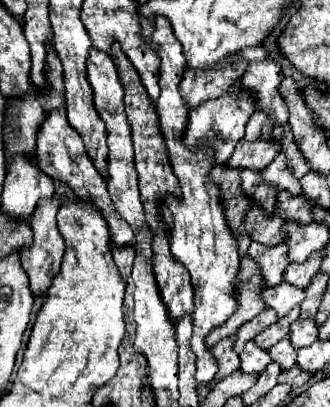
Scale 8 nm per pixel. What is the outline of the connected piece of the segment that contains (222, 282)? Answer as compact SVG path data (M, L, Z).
M156 16L154 18L154 32L150 40L158 46L158 56L162 60L160 64L160 98L156 102L156 110L160 116L160 126L162 134L168 146L170 154L170 164L172 170L178 178L180 192L182 196L172 200L164 200L164 204L170 208L174 214L174 226L172 226L172 242L170 242L170 252L176 256L176 262L180 262L192 280L194 286L194 336L192 336L192 352L196 354L196 384L198 386L208 386L216 372L218 372L218 362L210 354L210 348L206 346L206 336L210 330L218 328L224 324L238 308L236 300L236 278L240 272L240 256L238 256L238 242L234 232L228 226L224 206L220 196L220 186L210 180L210 170L216 166L216 160L212 160L210 148L200 148L200 152L190 152L190 148L184 148L184 128L188 122L188 104L182 100L178 84L182 80L182 74L186 70L186 60L182 54L180 42L174 38L172 26L166 18Z

